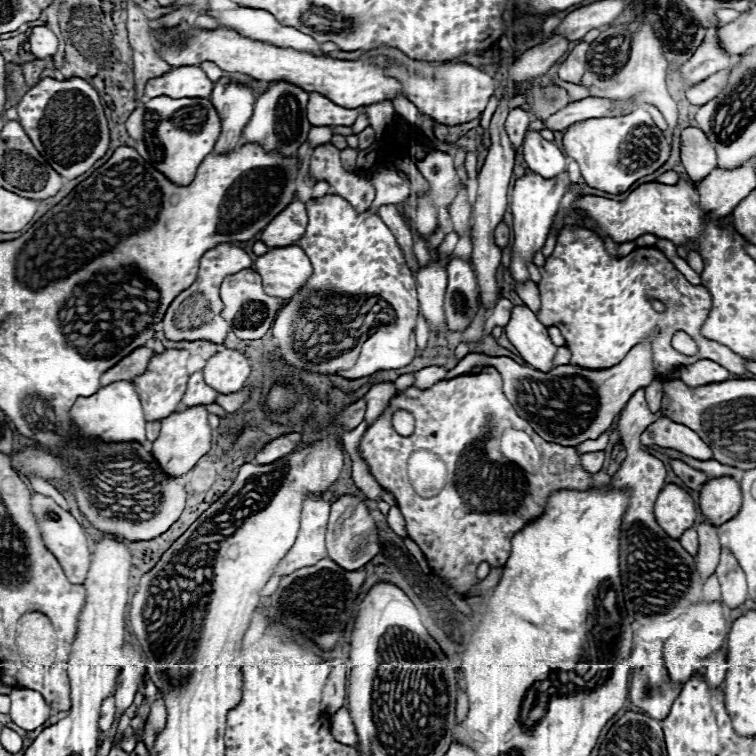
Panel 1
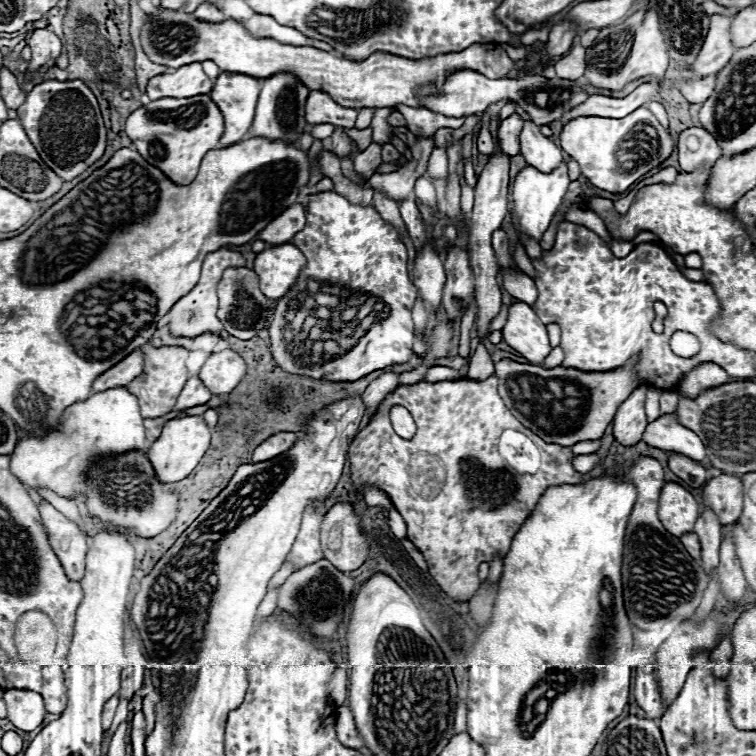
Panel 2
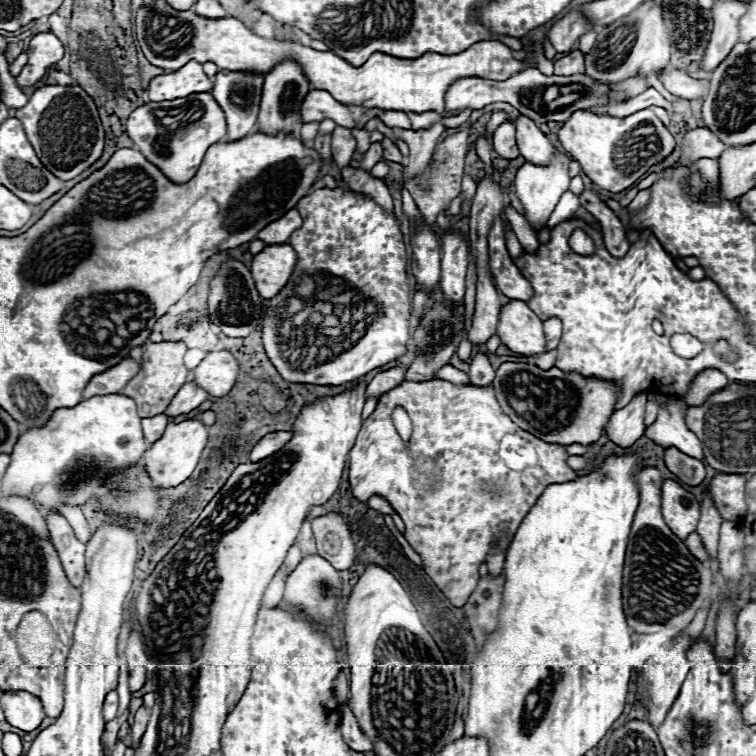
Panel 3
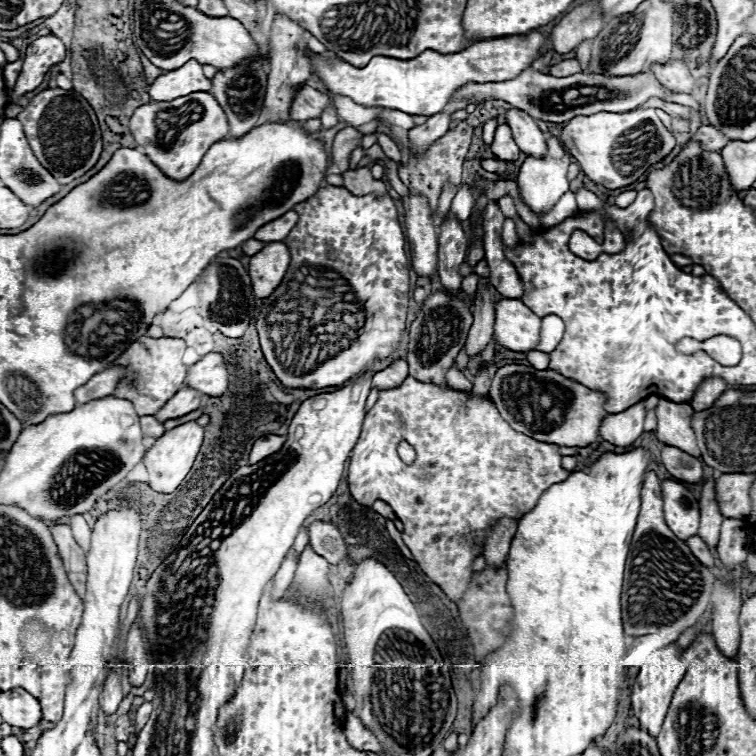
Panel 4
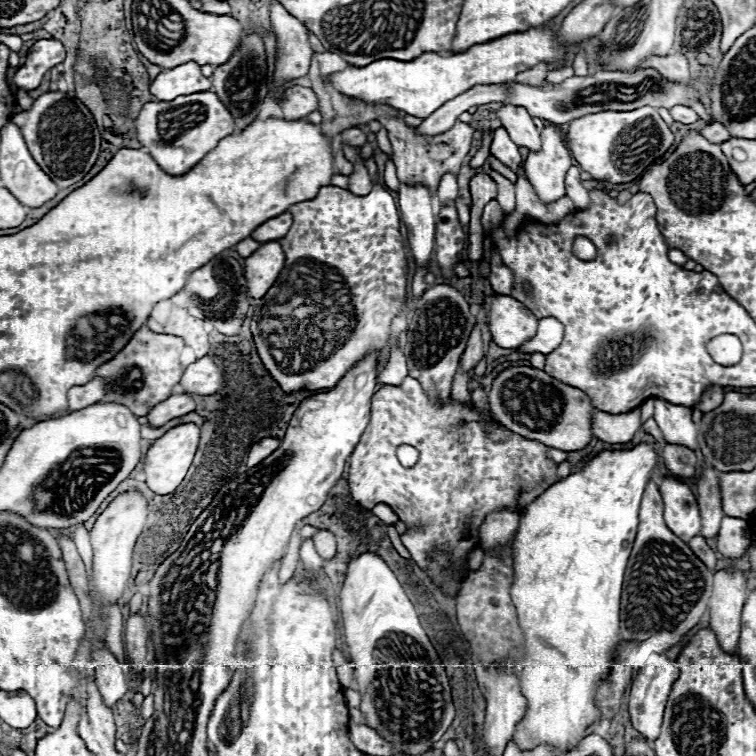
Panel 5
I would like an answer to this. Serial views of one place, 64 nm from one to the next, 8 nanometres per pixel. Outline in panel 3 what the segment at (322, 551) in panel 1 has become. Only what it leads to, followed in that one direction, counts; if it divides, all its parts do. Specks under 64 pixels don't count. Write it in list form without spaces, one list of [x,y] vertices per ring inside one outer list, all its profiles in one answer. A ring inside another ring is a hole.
[[[304,520],[302,530],[300,530],[298,538],[296,538],[296,544],[298,544],[304,558],[312,556],[312,554],[318,554],[316,552],[316,540],[314,540],[314,534],[312,534],[312,520]]]

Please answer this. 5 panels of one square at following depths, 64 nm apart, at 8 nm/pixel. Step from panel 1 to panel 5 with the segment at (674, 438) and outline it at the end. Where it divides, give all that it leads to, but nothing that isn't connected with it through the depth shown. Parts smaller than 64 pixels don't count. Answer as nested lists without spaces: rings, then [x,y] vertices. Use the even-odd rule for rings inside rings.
[[[662,398],[654,402],[654,420],[666,442],[676,442],[678,446],[688,446],[690,450],[698,450],[696,444],[696,424],[692,422],[692,410],[688,406],[676,406]]]

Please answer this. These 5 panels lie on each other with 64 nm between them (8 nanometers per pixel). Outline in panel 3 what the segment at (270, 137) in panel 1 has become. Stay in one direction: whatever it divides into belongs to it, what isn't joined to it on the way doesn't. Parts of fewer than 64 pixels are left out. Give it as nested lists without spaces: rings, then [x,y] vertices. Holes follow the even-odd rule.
[[[280,62],[272,72],[266,74],[264,88],[262,88],[262,100],[260,100],[260,112],[256,122],[256,132],[264,134],[298,134],[302,122],[300,122],[300,102],[304,100],[304,94],[308,94],[310,86],[306,76],[302,74],[302,68],[296,62]]]

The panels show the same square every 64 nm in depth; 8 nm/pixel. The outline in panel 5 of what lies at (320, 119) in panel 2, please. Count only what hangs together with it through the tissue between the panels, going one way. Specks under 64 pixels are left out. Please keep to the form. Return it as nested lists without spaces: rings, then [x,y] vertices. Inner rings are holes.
[[[296,84],[284,92],[280,100],[280,108],[284,112],[284,120],[302,120],[310,112],[318,110],[318,96],[314,94],[312,88],[304,88]]]

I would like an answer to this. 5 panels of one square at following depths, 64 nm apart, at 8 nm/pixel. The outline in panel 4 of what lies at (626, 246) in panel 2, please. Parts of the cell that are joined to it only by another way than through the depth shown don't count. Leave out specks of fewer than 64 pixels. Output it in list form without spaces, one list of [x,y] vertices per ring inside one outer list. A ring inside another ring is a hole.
[[[580,188],[576,192],[576,200],[578,200],[578,208],[584,210],[584,212],[600,212],[600,210],[604,210],[598,196],[594,192],[586,190],[586,188]],[[606,220],[606,230],[604,230],[604,242],[602,242],[602,250],[608,254],[618,254],[620,250],[624,250],[626,240],[624,234],[616,228],[616,224],[612,220]]]

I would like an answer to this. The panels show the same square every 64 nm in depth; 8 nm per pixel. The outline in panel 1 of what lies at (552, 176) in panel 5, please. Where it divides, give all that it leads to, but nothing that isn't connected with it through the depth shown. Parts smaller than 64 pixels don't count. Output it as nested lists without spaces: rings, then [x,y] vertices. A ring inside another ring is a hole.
[[[530,172],[524,178],[516,180],[516,186],[512,190],[512,214],[514,214],[514,246],[512,246],[512,258],[510,258],[510,266],[508,272],[512,276],[512,280],[516,284],[524,284],[530,280],[530,272],[528,272],[528,264],[532,262],[534,254],[538,250],[542,250],[550,226],[552,226],[552,218],[560,206],[562,196],[566,194],[566,186],[570,184],[568,174],[560,174],[558,178],[540,178],[538,174]]]

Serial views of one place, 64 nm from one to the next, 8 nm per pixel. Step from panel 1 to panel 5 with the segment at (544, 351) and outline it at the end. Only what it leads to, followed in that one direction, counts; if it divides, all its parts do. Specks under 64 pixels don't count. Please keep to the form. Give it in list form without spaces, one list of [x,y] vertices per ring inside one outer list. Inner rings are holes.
[[[490,296],[484,298],[488,308],[488,328],[492,340],[502,348],[520,348],[528,338],[536,336],[538,318],[512,296]]]

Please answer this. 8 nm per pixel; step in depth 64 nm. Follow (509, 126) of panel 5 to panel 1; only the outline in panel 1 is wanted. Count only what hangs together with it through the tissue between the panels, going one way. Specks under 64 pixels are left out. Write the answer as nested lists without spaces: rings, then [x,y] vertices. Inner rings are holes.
[[[528,132],[524,138],[524,160],[528,168],[542,178],[556,178],[556,174],[566,172],[566,156],[562,150],[540,138],[538,132]]]

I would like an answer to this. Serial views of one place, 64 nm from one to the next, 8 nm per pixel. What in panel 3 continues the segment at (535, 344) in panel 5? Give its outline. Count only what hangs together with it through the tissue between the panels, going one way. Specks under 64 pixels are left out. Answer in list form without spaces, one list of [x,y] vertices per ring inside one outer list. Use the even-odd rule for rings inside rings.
[[[550,318],[544,322],[544,332],[546,332],[546,348],[554,350],[560,342],[562,336],[562,322],[558,318]]]

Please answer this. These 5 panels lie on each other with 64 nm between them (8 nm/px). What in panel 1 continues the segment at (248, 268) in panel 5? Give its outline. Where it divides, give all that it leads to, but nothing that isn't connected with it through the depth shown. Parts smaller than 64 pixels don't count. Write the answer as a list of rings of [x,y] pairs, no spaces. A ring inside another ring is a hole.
[[[284,246],[284,250],[268,250],[258,256],[256,272],[262,276],[264,290],[270,296],[288,300],[308,282],[312,264],[300,246]]]

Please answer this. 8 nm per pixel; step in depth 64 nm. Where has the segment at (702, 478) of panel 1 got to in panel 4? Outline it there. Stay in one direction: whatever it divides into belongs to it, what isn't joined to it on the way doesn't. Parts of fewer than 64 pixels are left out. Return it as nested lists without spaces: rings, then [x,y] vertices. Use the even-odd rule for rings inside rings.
[[[664,446],[662,450],[662,464],[666,466],[666,470],[688,484],[696,484],[702,480],[702,462],[698,458],[692,458],[690,454],[678,450],[678,448],[670,448]]]

